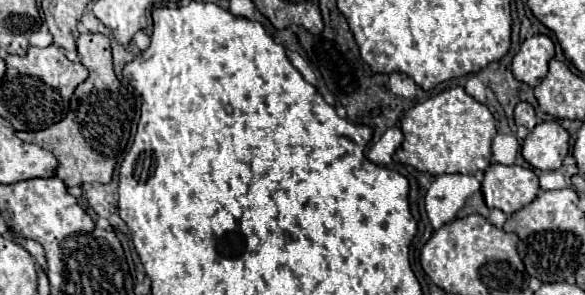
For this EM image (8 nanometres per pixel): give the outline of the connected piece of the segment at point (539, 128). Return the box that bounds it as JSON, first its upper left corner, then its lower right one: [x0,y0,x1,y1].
[523,121,569,171]

